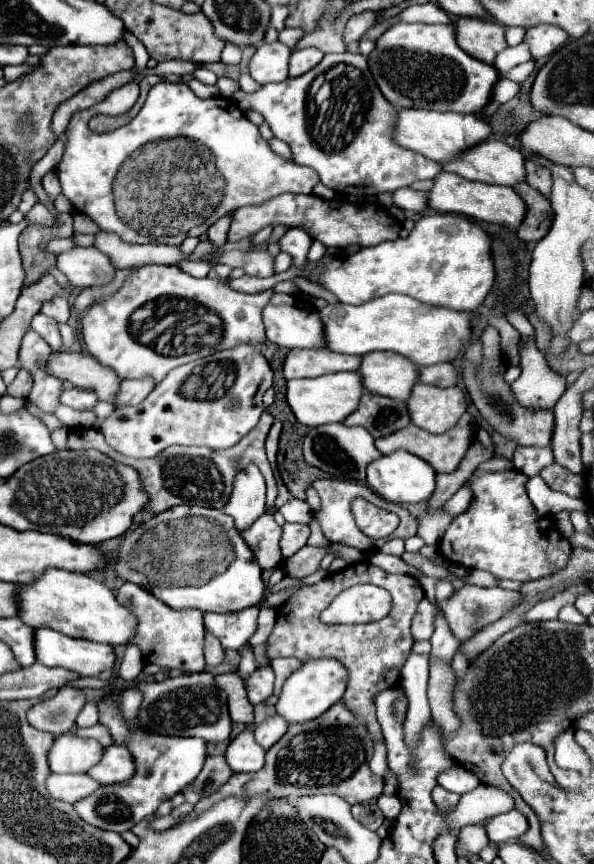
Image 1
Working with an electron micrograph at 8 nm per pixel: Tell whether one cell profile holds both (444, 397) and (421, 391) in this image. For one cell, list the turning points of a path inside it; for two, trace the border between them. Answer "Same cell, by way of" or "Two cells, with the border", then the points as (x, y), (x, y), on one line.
Same cell, by way of (433, 393)

